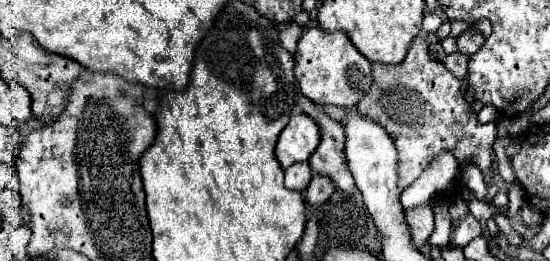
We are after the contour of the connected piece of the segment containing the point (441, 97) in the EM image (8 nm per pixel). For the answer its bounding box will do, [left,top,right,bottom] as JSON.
[359,31,497,189]

